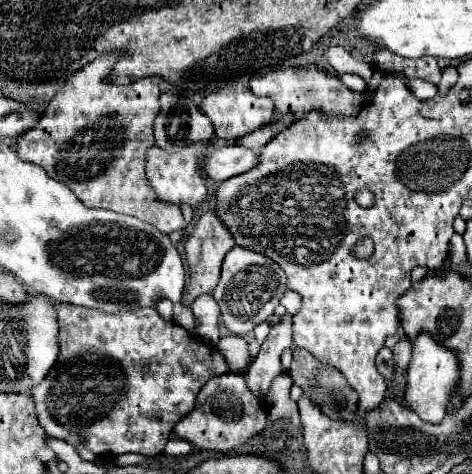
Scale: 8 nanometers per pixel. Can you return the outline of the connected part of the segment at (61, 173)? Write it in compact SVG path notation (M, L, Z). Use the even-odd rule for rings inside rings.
M118 52L100 56L92 64L86 64L80 72L76 72L64 86L56 92L56 96L46 106L40 122L26 130L16 144L18 158L24 162L40 164L48 176L66 184L86 206L106 208L120 214L136 216L160 232L170 234L174 230L184 230L186 222L182 212L174 204L162 204L150 188L146 180L146 150L154 146L154 116L158 116L160 108L160 86L158 78L140 78L138 86L116 86L106 82L106 74L112 70L112 64L118 60Z

